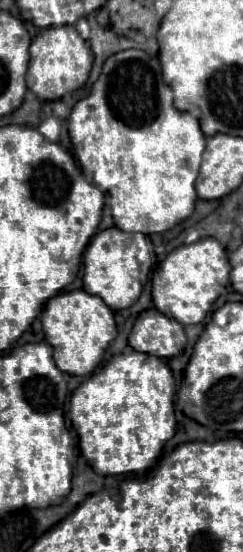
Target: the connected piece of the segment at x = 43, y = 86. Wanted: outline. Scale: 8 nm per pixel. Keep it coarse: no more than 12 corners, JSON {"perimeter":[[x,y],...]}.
{"perimeter":[[88,16],[42,30],[30,46],[28,90],[58,100],[92,68]]}

